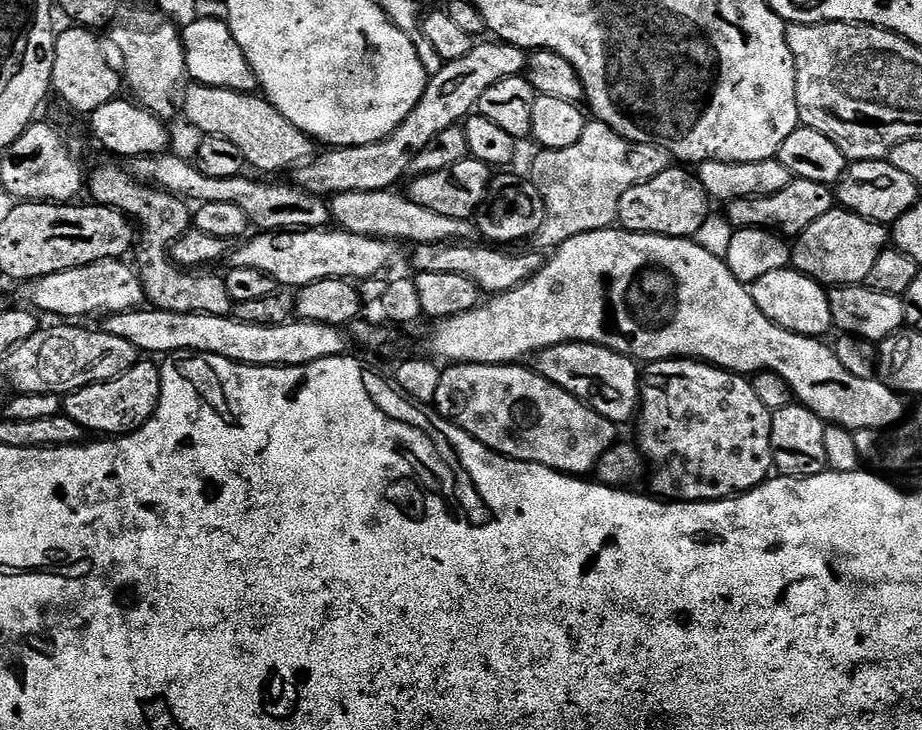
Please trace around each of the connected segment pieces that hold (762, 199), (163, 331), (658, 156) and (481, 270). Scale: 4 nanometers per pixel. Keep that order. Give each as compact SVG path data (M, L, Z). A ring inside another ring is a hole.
M793 178L785 188L778 190L778 194L727 201L726 215L735 229L763 228L785 238L795 238L802 234L802 230L806 230L806 226L818 222L818 218L822 218L822 214L829 212L832 207L834 192L829 185Z
M133 310L118 312L107 317L102 324L103 331L118 334L118 338L126 338L126 342L134 342L134 346L144 354L171 354L173 352L209 352L222 358L230 358L239 364L258 364L261 366L287 366L290 364L309 364L327 356L340 358L350 345L347 335L344 336L339 327L334 324L315 324L309 320L297 319L295 322L275 324L274 326L250 326L231 315L207 316L206 314L174 314L173 312L158 312L155 310Z
M590 122L574 146L537 153L530 179L542 194L548 215L534 237L535 247L540 250L555 250L578 234L613 227L618 220L622 194L626 194L630 186L646 182L670 166L670 157L664 148L656 144L635 144L599 122Z
M472 243L417 244L411 249L413 269L416 272L429 272L430 274L462 274L473 280L480 287L481 293L499 294L514 290L544 265L545 257L536 250L520 252L515 256L512 253L515 251L512 250L497 250L492 246L479 248L478 245Z

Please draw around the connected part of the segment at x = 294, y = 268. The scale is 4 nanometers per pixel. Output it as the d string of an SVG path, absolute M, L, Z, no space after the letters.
M325 226L307 230L260 232L256 237L253 235L245 239L239 245L241 248L231 253L231 267L250 266L250 270L262 270L270 274L270 278L274 278L277 285L288 290L299 290L307 284L326 278L359 282L387 273L388 263L396 256L397 245L393 241L343 230L331 232L330 229L331 227Z

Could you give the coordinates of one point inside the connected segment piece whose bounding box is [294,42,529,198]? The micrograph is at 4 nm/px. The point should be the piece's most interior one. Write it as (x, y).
(453, 92)

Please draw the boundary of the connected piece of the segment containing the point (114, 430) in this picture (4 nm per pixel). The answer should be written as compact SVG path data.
M144 358L141 359L140 363L135 364L133 368L130 370L126 370L126 374L118 374L118 378L110 378L106 382L98 382L97 384L91 384L90 386L82 386L82 390L74 390L69 396L63 397L62 400L62 412L63 415L69 416L70 418L74 418L74 422L78 422L80 426L85 428L87 433L92 434L94 432L100 432L96 434L103 434L105 437L108 438L115 438L117 436L123 436L129 432L137 432L144 423L148 421L150 417L153 416L156 412L156 407L158 406L158 402L160 401L160 395L162 394L162 390L164 389L164 378L162 375L162 368L159 363L156 364L154 361L155 359L152 358Z

